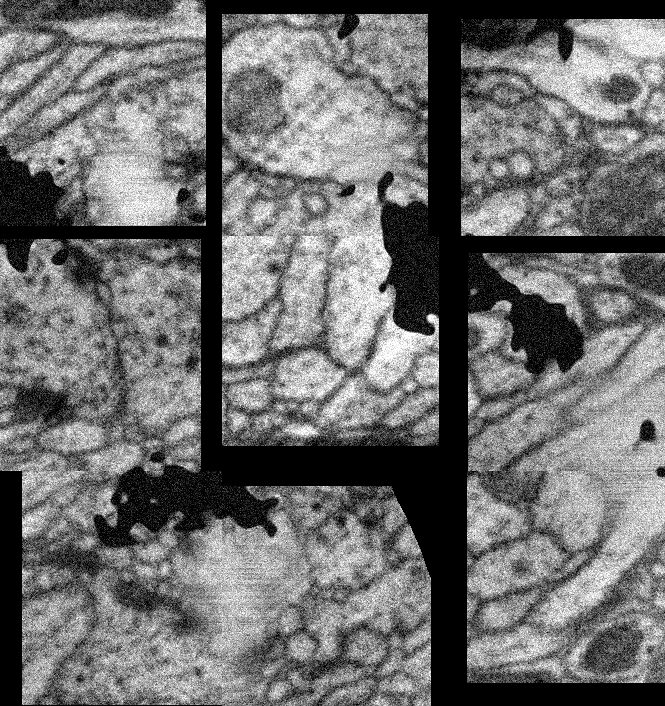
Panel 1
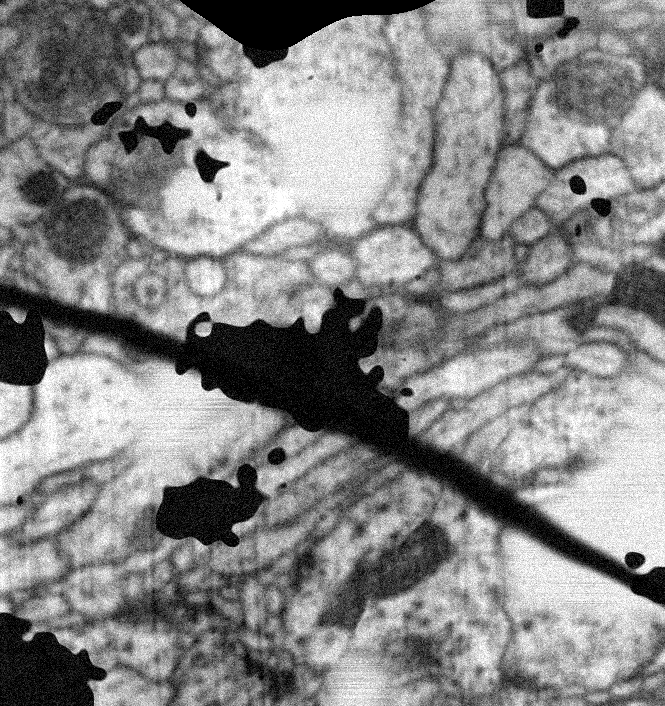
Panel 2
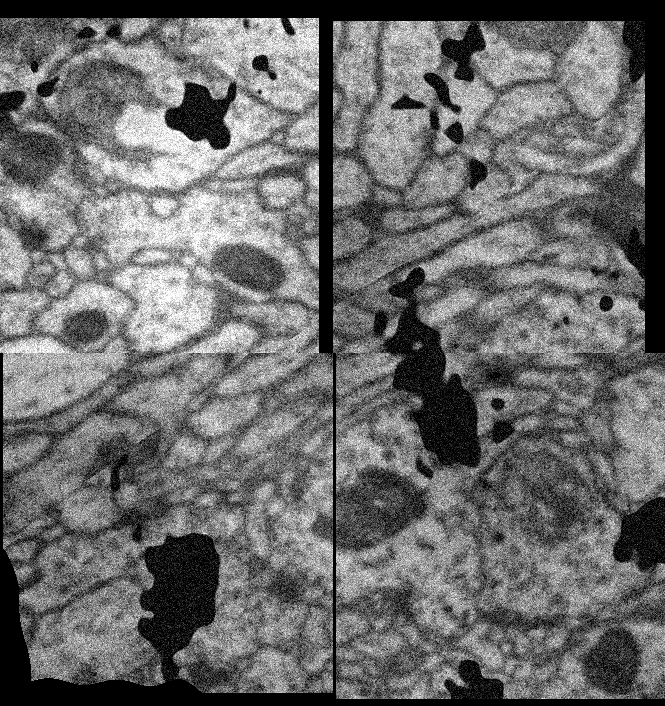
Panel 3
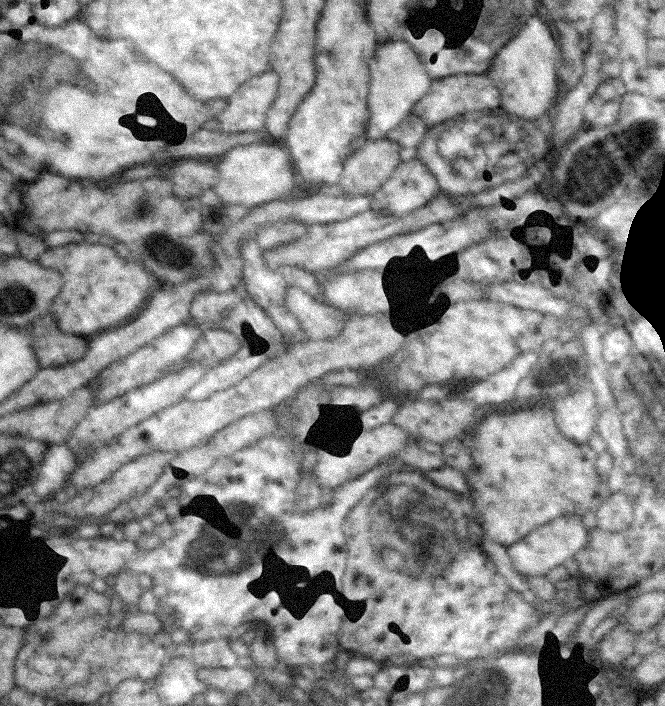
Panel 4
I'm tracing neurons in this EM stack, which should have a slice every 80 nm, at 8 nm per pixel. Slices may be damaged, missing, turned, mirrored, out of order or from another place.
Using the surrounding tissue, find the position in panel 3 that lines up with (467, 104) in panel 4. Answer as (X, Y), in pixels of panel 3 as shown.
(535, 112)

